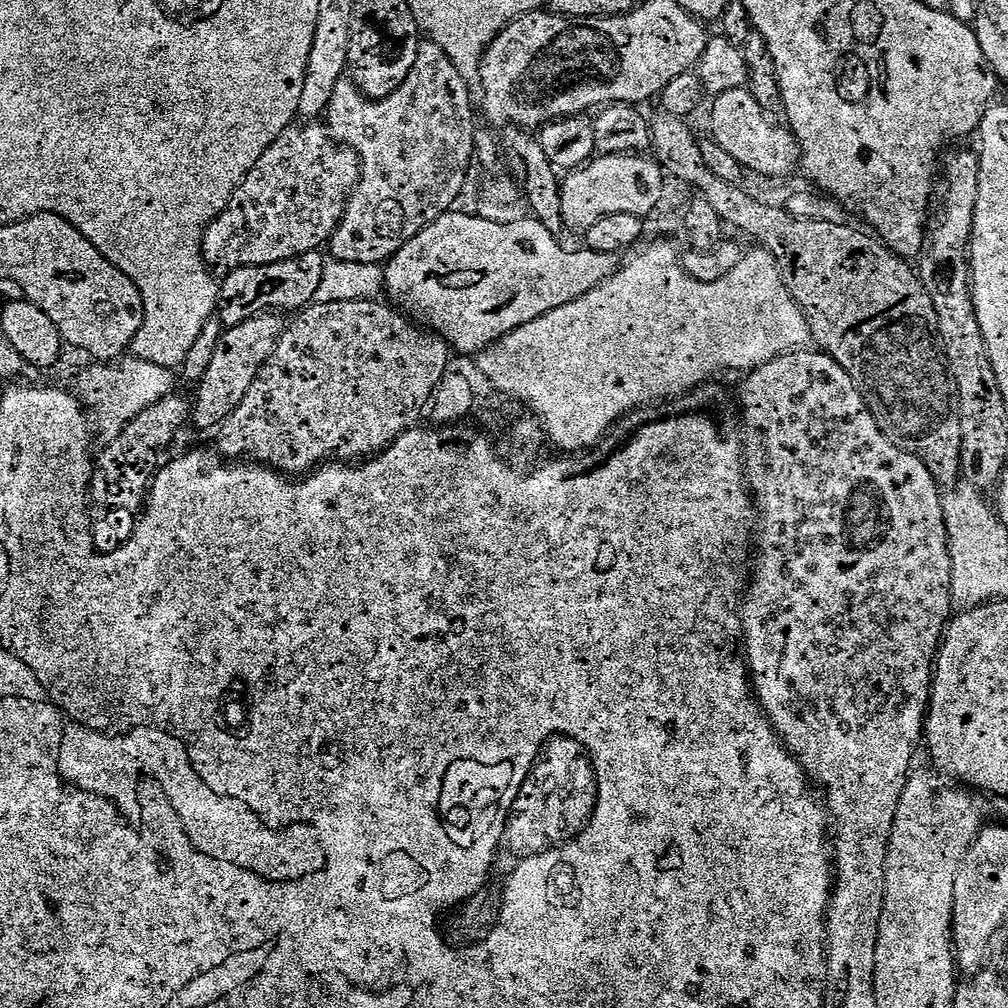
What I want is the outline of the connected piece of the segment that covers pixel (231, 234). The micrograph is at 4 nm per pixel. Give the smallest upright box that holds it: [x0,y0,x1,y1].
[204,123,360,274]

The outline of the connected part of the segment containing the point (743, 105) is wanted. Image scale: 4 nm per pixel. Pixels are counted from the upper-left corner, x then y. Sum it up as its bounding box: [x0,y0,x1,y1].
[711,89,800,176]

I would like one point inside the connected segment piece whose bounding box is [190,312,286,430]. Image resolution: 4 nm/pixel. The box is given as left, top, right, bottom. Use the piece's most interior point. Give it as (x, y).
(242, 350)

